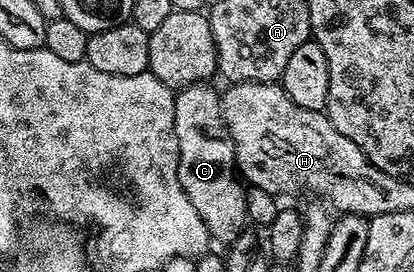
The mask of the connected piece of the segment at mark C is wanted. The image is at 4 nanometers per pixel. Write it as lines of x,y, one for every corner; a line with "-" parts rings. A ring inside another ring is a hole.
206,83
181,88
174,97
178,180
215,244
229,245
247,226
246,193
234,162
234,142
226,134
219,92

